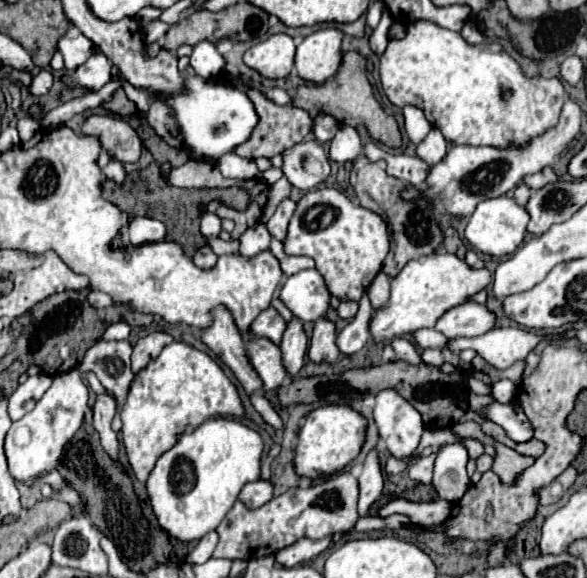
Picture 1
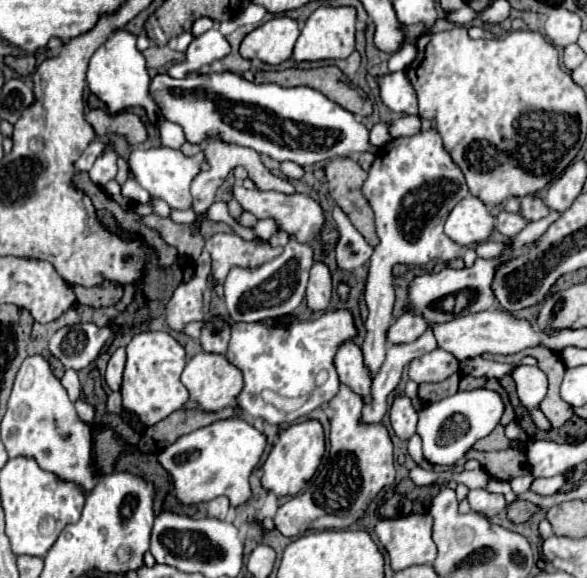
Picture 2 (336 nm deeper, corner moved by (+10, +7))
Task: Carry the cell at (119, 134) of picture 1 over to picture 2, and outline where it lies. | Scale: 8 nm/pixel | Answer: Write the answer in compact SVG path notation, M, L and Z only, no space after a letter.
M98 108L98 110L90 110L86 114L86 120L92 124L92 128L96 130L98 136L118 134L118 136L124 136L130 146L142 144L146 140L146 136L148 136L142 120L132 112L108 114L108 112Z

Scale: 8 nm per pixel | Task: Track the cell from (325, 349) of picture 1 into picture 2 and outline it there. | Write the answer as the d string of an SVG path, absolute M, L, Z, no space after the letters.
M316 262L310 270L310 282L306 290L308 308L314 312L322 312L328 308L332 298L332 278L328 268L322 262Z

